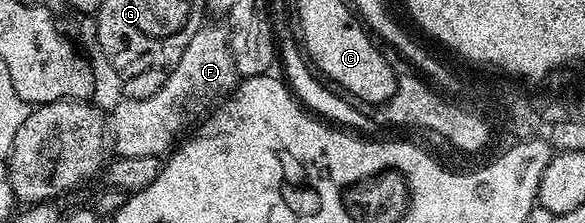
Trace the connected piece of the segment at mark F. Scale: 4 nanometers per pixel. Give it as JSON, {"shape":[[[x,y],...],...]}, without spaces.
{"shape":[[[223,24],[201,25],[190,47],[182,51],[182,59],[178,59],[176,64],[167,70],[167,74],[166,83],[162,83],[158,95],[133,101],[120,99],[113,107],[112,114],[107,114],[110,145],[119,156],[163,158],[177,144],[181,134],[191,130],[197,122],[207,117],[213,106],[236,88],[238,74],[234,55],[228,46],[227,28]]]}

